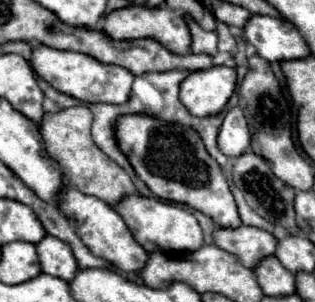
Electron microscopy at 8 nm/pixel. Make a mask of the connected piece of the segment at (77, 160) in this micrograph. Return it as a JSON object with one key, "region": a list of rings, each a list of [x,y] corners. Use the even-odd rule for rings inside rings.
{"region":[[[74,106],[60,112],[48,112],[40,124],[40,132],[46,144],[46,152],[60,162],[70,186],[78,188],[82,194],[96,196],[106,204],[116,206],[126,196],[134,196],[140,192],[130,180],[130,176],[94,144],[90,136],[90,124],[92,124],[92,112],[86,106]]]}

